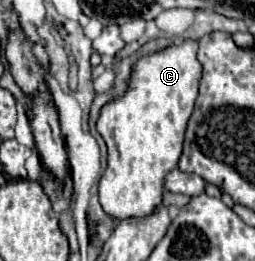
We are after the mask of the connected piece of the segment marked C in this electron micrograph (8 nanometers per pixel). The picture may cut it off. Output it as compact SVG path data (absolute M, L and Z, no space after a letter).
M182 41L180 45L172 45L164 51L142 57L132 71L130 87L124 93L124 97L114 99L102 107L96 129L108 145L108 167L100 179L100 205L112 219L146 217L162 205L164 179L172 169L178 167L186 123L192 115L194 101L198 95L202 65L196 59L196 51L196 41Z

